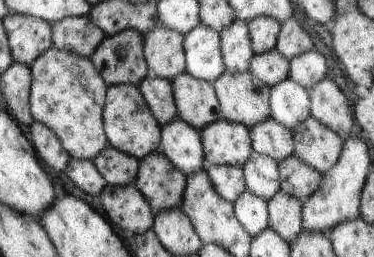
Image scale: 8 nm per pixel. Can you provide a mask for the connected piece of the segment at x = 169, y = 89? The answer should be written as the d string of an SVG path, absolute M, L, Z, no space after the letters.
M146 77L139 81L138 86L146 105L160 126L166 125L177 117L172 81Z

